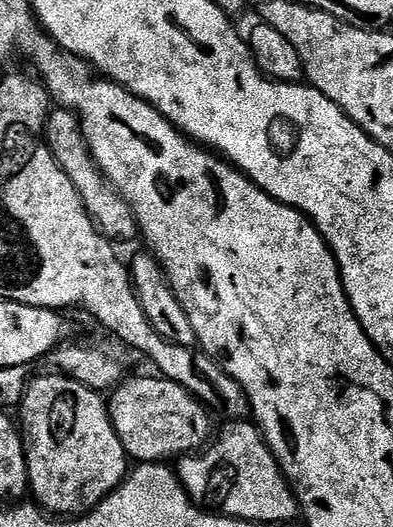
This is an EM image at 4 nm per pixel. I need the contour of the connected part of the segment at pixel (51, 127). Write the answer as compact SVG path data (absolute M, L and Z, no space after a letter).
M55 110L48 115L45 125L45 143L51 149L51 155L63 167L63 172L73 182L82 198L96 227L110 240L129 240L138 235L135 216L131 208L124 202L122 196L116 192L104 179L102 172L94 164L87 144L83 140L83 133L79 128L78 119L70 111Z

